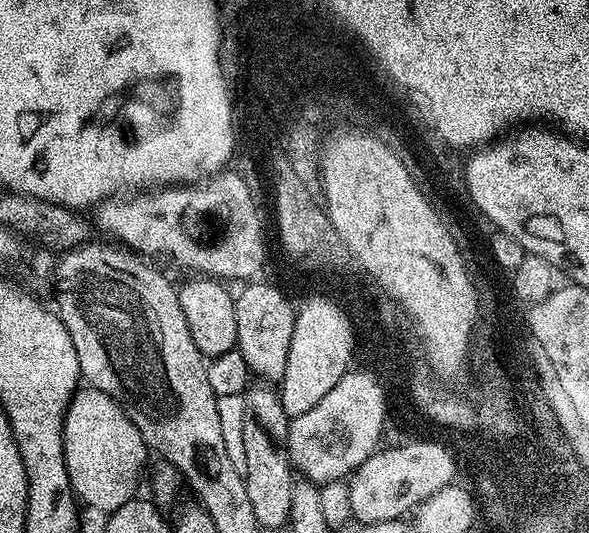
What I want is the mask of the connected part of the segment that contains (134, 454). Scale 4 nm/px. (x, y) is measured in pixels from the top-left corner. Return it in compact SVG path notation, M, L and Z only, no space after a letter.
M84 387L72 396L64 418L63 455L67 465L67 475L70 477L72 490L77 498L83 504L85 502L98 511L111 513L137 496L138 483L150 452L141 431L130 421L128 412L120 405L119 400L96 388Z

